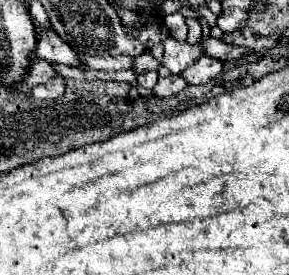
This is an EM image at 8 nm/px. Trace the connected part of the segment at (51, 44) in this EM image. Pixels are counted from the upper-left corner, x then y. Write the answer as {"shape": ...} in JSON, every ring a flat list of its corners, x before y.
{"shape":[[37,27,37,49,35,51,41,59,63,63,69,67,79,63,77,53,63,39,59,39,59,35,55,35,53,29]]}

